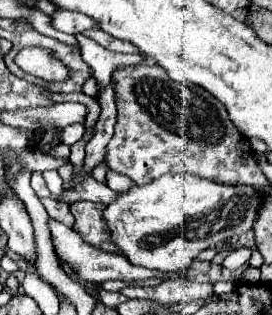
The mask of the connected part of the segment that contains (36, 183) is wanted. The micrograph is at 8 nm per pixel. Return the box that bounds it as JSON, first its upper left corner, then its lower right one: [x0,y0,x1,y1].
[30,172,50,199]

